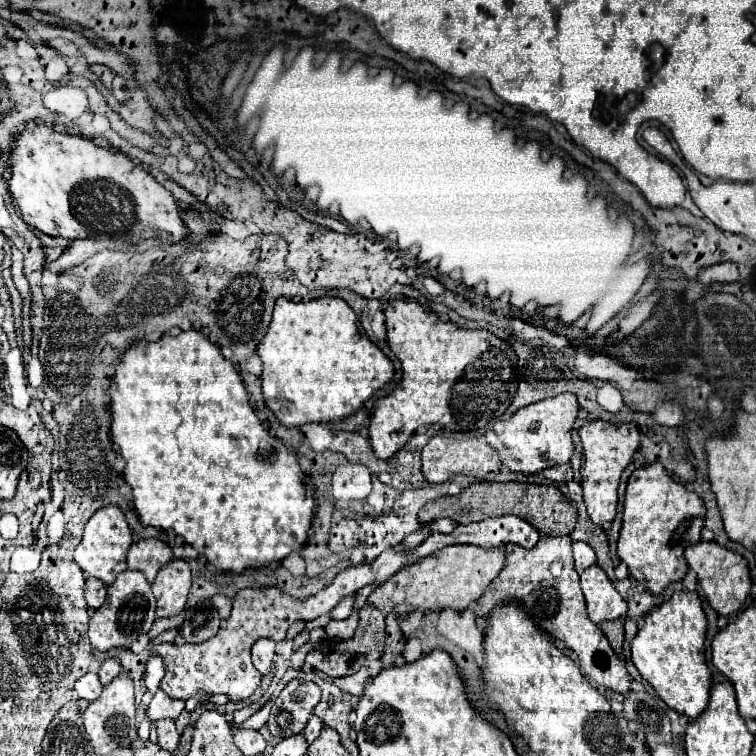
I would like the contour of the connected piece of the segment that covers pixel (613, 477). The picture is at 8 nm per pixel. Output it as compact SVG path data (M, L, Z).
M603 420L587 422L579 428L579 438L583 444L583 460L581 460L581 486L583 500L587 506L587 514L595 524L609 524L617 512L617 488L619 478L625 466L631 462L635 450L641 444L641 434L637 424L611 424Z

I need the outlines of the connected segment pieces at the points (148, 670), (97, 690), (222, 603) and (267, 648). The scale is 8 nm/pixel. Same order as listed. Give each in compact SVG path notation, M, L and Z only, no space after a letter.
M151 656L145 664L145 674L143 674L143 682L149 694L155 694L159 690L159 682L163 674L165 674L165 668L161 666L161 656Z
M91 672L85 674L85 676L81 676L81 678L75 682L75 692L77 692L77 696L83 698L83 700L87 700L87 702L97 700L97 698L101 696L101 690L103 690L103 686L101 686L99 678L97 678L95 674L91 674Z
M215 594L213 596L213 604L219 610L219 616L221 618L227 618L229 616L229 612L231 612L231 598L227 598L223 594Z
M257 640L257 644L253 646L253 664L255 668L265 676L269 674L271 666L273 666L273 658L275 658L275 640Z

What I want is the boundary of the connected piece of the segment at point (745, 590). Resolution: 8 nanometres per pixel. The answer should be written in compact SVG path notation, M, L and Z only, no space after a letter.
M705 540L689 546L685 550L685 558L689 568L697 574L699 586L703 588L703 594L709 600L711 608L721 616L733 616L743 606L751 588L747 560L741 554L719 546L717 542L705 542Z

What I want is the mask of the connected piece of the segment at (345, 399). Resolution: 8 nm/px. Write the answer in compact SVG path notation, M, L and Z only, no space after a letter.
M277 298L267 334L257 346L263 362L261 386L267 408L283 426L343 420L393 376L391 360L359 330L359 320L341 298L293 302Z

